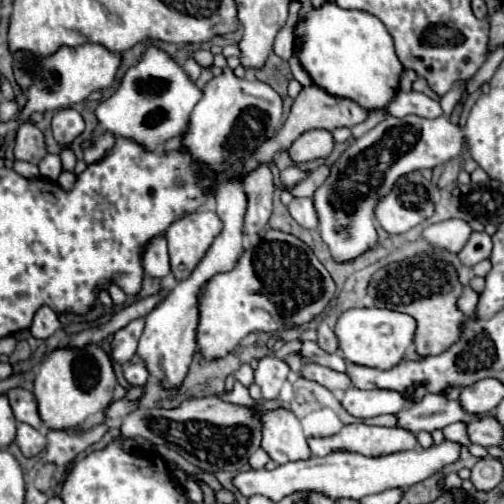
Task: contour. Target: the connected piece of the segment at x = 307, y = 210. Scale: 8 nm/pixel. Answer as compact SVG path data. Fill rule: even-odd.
M294 197L288 205L290 215L298 225L304 229L316 229L318 227L318 215L314 209L314 201L310 197Z

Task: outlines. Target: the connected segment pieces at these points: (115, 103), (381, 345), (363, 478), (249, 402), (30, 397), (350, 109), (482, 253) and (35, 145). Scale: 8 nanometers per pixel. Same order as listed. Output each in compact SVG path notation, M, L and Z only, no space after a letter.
M148 45L140 61L124 73L118 89L108 99L102 99L96 105L94 109L94 117L98 119L96 131L132 139L146 151L158 151L168 139L182 133L200 97L202 91L174 61L174 57L160 47Z
M378 307L348 309L340 315L336 323L336 335L340 341L338 347L342 349L344 359L376 369L392 369L394 365L398 365L406 349L414 341L414 331L416 331L416 321L410 315Z
M444 439L442 443L438 443L438 445L434 443L428 449L398 451L398 453L390 453L390 455L382 455L382 457L366 457L366 455L350 453L350 451L334 451L324 457L312 455L310 459L290 461L290 463L278 465L272 471L258 469L258 471L240 473L234 477L234 485L246 497L264 495L264 497L270 497L272 501L280 501L288 493L296 493L296 491L328 493L328 497L332 497L332 499L342 499L342 497L362 499L366 495L380 493L380 491L394 489L394 487L406 489L406 487L412 487L412 485L432 477L446 465L456 463L460 457L460 449L462 449L460 443Z
M236 381L234 383L234 389L232 391L222 391L220 395L216 395L218 399L226 401L226 403L234 403L234 405L244 405L244 407L254 407L258 401L254 401L248 393L248 389Z
M14 387L10 389L8 393L8 399L10 399L10 405L12 405L12 411L14 411L14 417L22 423L28 423L32 425L34 429L44 429L44 421L40 419L38 415L38 403L36 403L36 397L32 391L26 391L22 387Z
M308 85L300 91L300 95L294 99L294 107L284 123L284 127L280 129L280 133L276 133L276 137L272 137L272 141L264 141L264 145L260 145L260 149L256 149L256 157L252 157L252 161L248 161L248 165L240 165L240 169L236 169L236 173L248 173L250 169L254 169L258 163L268 163L274 153L288 149L292 145L292 141L302 135L308 129L328 129L334 131L336 127L354 127L358 123L362 123L368 117L368 111L364 107L360 107L356 101L352 99L342 99L342 97L334 97L328 91L316 87L316 85Z
M472 233L472 241L458 253L462 263L468 267L474 267L476 263L490 259L492 253L492 239L488 233Z
M24 123L18 127L16 133L16 145L14 145L14 157L20 161L40 163L40 159L46 155L44 149L44 135L34 123Z

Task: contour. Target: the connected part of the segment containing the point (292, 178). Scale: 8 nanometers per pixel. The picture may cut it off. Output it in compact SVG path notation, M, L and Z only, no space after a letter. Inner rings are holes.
M288 167L288 169L280 171L280 183L282 183L284 187L292 187L292 185L296 185L298 181L302 181L306 175L308 175L308 173L300 171L298 167Z

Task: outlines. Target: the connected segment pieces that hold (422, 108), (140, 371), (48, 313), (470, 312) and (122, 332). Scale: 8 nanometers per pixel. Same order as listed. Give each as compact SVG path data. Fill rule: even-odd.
M398 91L394 95L394 99L388 103L386 111L394 117L406 117L406 115L418 115L418 117L426 117L426 119L434 119L442 115L442 107L436 99L418 93L418 91Z
M136 363L136 365L126 365L124 369L124 377L130 385L143 386L148 382L148 369L144 363Z
M42 305L42 307L36 311L34 319L32 319L30 333L32 333L36 339L46 339L46 337L50 337L58 327L60 327L58 315L56 315L50 307Z
M466 287L466 289L464 289L464 293L462 293L462 297L460 297L460 301L458 301L460 311L464 311L464 315L466 315L466 317L474 319L474 317L476 317L476 313L474 313L476 303L478 303L478 293L476 293L476 291L472 291L470 287Z
M138 317L114 333L114 341L112 341L112 359L114 361L122 365L130 363L132 355L136 353L136 345L142 335L142 329L144 329L144 317Z

